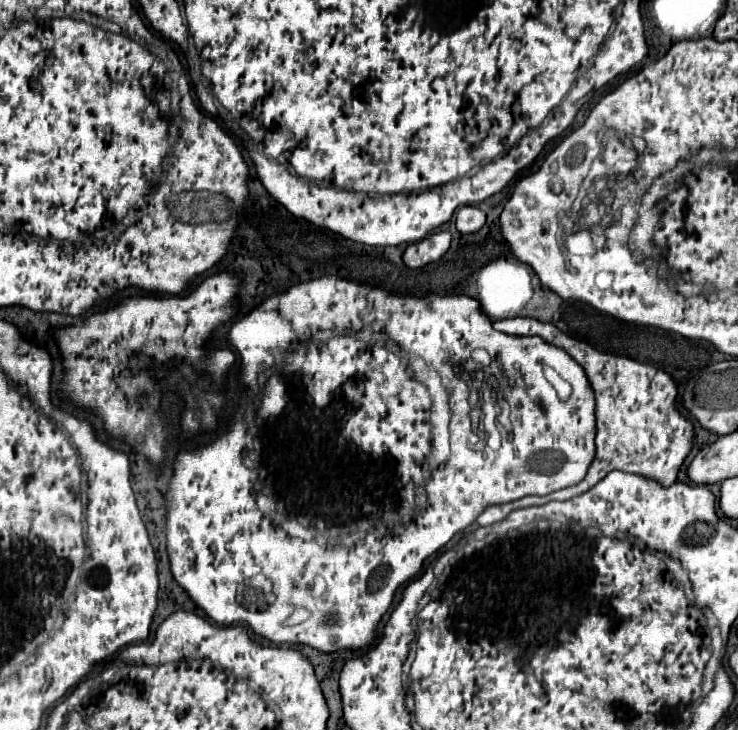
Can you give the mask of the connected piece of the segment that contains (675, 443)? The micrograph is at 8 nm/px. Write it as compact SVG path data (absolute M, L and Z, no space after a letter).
M522 316L504 318L504 320L496 320L494 328L514 336L540 336L548 344L564 348L584 368L590 380L590 386L596 394L596 430L598 432L596 432L596 458L590 464L590 470L580 484L546 494L546 496L526 496L510 504L490 506L478 516L476 522L480 526L496 524L504 520L512 510L518 510L518 508L540 506L552 500L570 500L574 496L580 496L588 492L596 482L600 482L612 470L622 470L622 472L632 472L644 478L652 478L654 482L662 486L670 486L676 482L676 474L692 448L692 422L676 410L674 398L678 390L674 380L666 372L650 364L640 364L626 356L612 356L612 354L598 352L590 344L566 336L554 324L544 324L534 318L522 318Z

